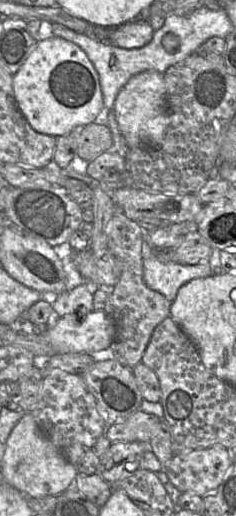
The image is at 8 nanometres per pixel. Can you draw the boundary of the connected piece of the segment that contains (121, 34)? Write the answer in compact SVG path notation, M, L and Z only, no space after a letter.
M132 20L114 28L107 42L123 49L138 49L147 45L153 34L149 20Z

